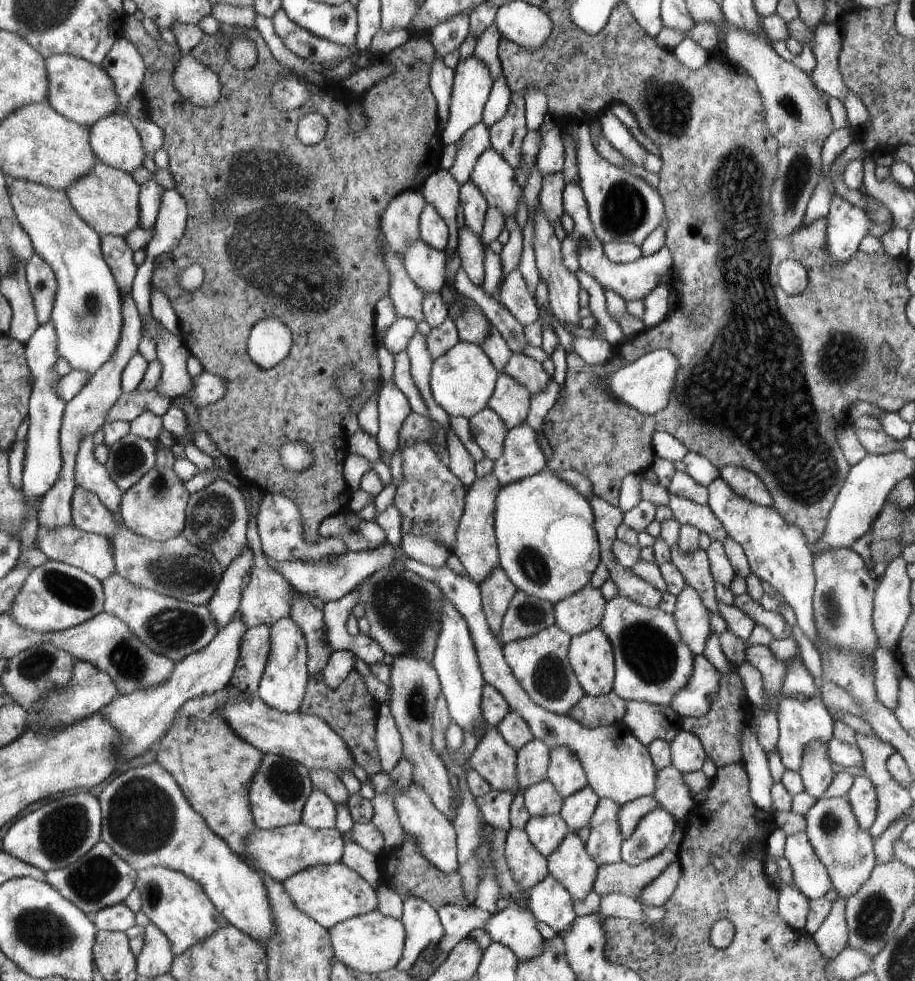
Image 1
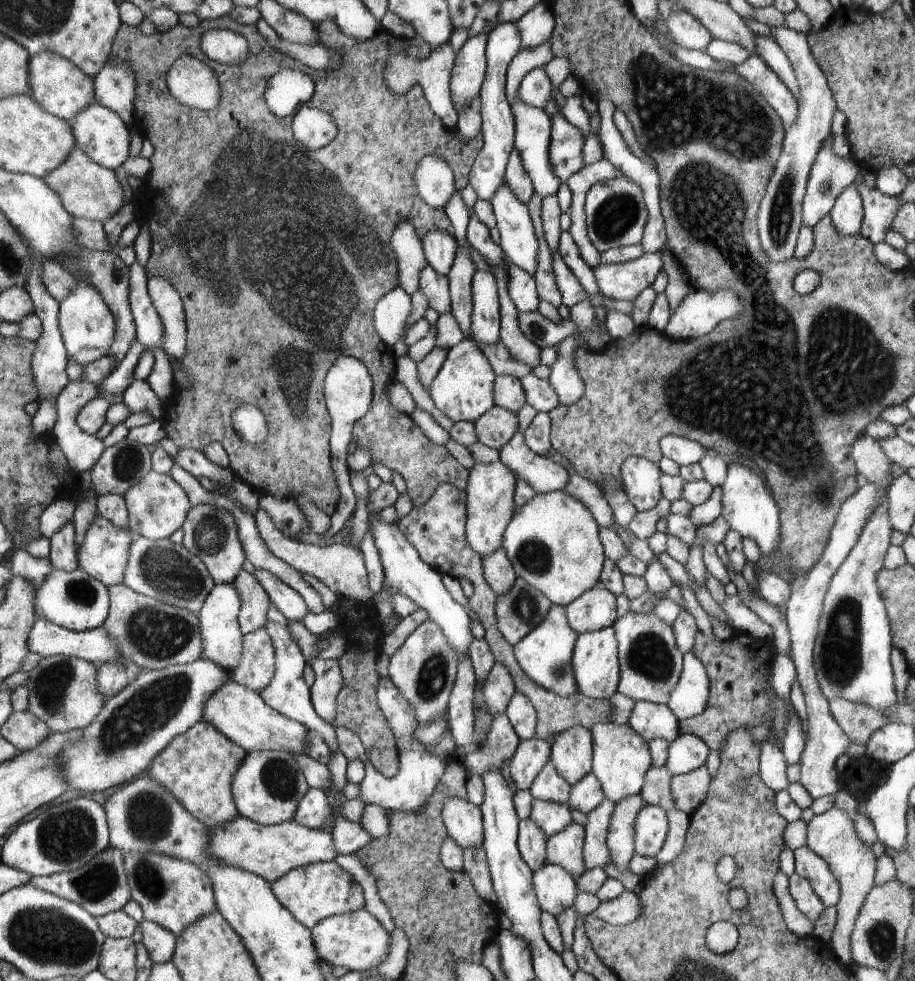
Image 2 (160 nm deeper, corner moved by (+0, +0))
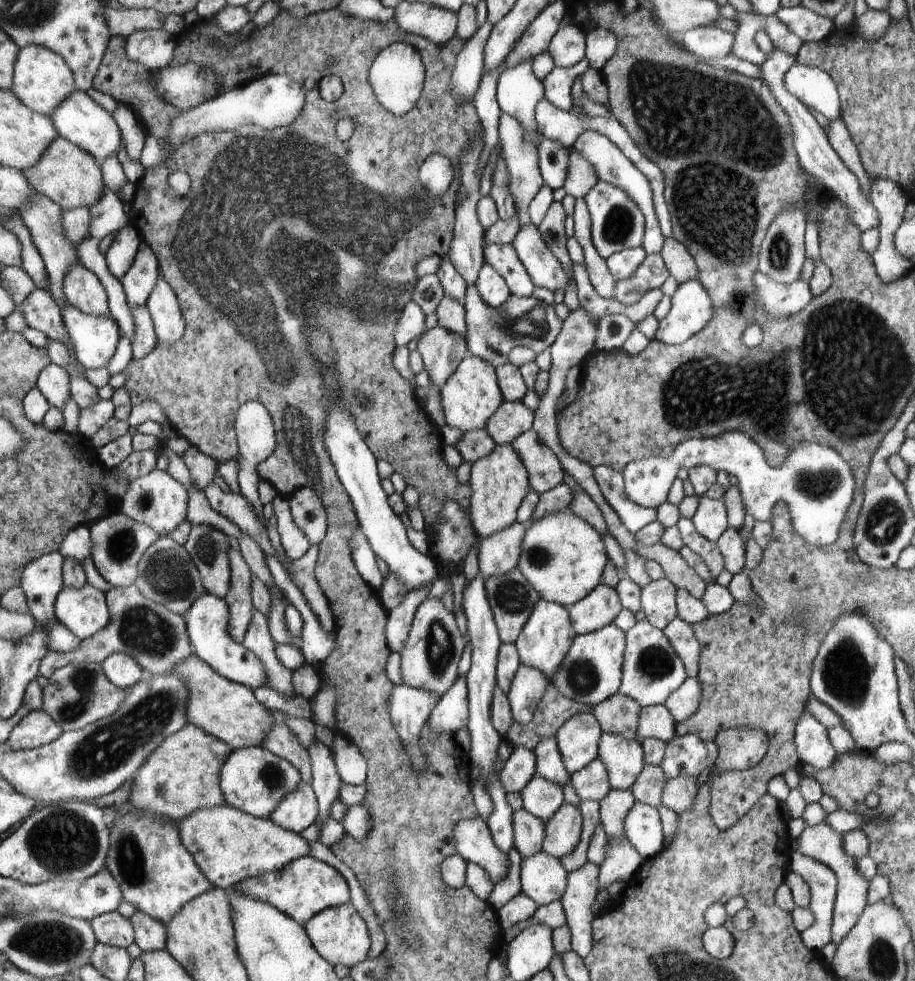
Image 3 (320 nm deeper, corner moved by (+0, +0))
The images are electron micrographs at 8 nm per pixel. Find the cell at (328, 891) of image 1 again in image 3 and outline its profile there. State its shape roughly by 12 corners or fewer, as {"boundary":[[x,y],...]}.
{"boundary":[[310,856],[228,890],[301,925],[350,903],[344,877]]}

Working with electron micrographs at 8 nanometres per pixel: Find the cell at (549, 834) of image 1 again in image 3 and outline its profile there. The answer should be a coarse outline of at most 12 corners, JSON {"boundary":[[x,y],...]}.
{"boundary":[[534,773],[522,806],[546,824],[565,802],[560,785]]}

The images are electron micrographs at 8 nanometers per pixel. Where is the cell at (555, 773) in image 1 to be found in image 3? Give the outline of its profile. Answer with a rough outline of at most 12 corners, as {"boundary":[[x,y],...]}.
{"boundary":[[592,712],[573,714],[555,739],[569,774],[597,757]]}

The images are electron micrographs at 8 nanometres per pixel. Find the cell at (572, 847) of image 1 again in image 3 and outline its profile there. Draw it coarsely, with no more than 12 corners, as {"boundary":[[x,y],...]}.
{"boundary":[[562,803],[545,824],[542,852],[572,853],[581,839],[579,808]]}

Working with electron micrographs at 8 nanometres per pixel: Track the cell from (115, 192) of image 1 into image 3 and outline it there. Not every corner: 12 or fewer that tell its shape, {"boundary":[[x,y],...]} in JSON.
{"boundary":[[62,137],[22,174],[62,210],[89,208],[98,160]]}

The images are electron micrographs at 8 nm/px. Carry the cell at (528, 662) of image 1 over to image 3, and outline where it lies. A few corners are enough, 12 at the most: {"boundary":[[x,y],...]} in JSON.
{"boundary":[[540,598],[515,645],[551,680],[576,635],[567,607]]}

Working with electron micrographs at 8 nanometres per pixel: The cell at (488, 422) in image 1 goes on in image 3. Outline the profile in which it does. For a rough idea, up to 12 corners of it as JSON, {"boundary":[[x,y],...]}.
{"boundary":[[502,401],[485,428],[497,445],[533,428],[534,411]]}

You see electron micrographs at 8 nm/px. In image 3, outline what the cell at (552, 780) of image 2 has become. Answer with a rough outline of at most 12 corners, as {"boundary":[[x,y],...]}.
{"boundary":[[555,736],[532,752],[536,773],[563,788],[569,772]]}

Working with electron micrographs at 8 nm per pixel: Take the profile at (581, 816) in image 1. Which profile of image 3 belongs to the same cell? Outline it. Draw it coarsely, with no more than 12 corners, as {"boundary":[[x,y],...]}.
{"boundary":[[596,757],[571,775],[581,801],[600,802],[611,786]]}

